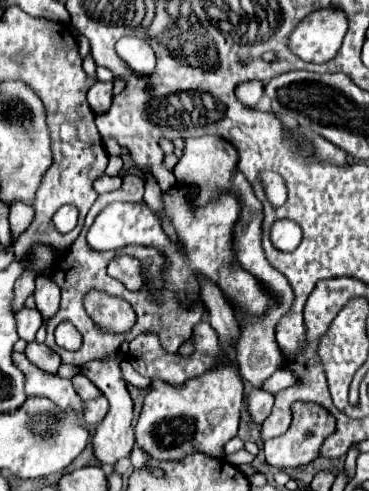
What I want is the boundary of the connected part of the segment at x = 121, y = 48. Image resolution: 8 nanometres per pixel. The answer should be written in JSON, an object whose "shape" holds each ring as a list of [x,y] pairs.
{"shape":[[[125,36],[117,42],[117,54],[123,62],[127,62],[127,66],[141,74],[141,76],[149,76],[155,70],[155,54],[153,48],[141,40],[141,38],[133,38],[133,36]]]}

